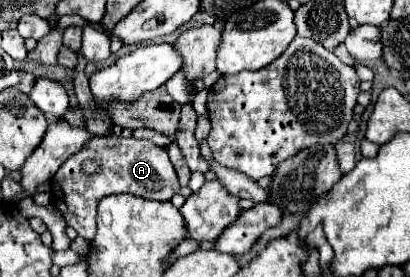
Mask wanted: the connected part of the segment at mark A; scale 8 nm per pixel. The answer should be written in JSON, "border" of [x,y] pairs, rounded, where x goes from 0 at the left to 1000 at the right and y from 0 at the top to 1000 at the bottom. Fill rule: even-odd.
{"border":[[[283,484],[215,505],[195,549],[171,563],[141,606],[141,621],[127,643],[132,744],[151,765],[161,809],[176,816],[190,838],[190,852],[220,874],[234,852],[234,744],[254,708],[312,693],[341,715],[395,729],[395,722],[415,722],[434,686],[439,686],[439,664],[429,657],[429,621],[420,614],[420,592],[410,578],[410,549],[400,527],[385,527],[366,505],[293,498]],[[210,570],[234,570],[249,585],[244,628],[229,628],[224,643],[205,643],[205,628],[195,628],[195,592]]]}

